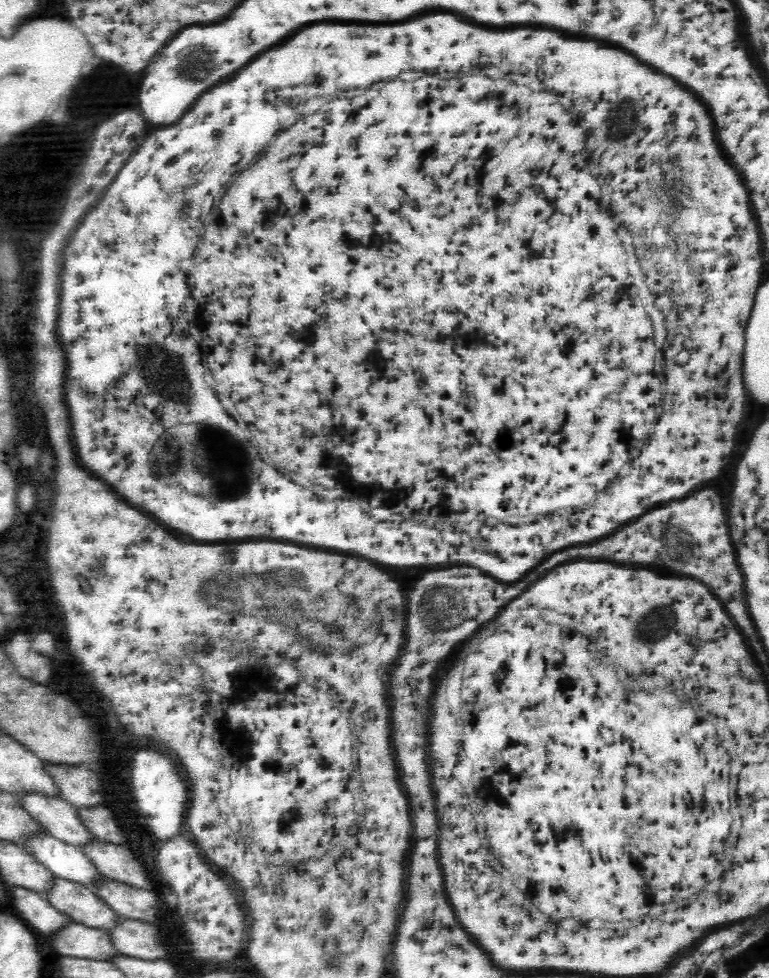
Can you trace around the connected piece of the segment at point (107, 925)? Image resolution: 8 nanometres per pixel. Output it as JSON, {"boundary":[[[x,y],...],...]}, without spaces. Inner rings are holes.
{"boundary":[[[56,877],[44,894],[70,920],[87,927],[110,930],[120,920],[92,888]]]}

